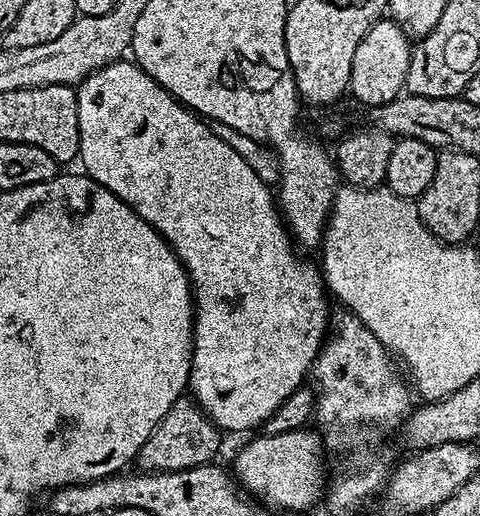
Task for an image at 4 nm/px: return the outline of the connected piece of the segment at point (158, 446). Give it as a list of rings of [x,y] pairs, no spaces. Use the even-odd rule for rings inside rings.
[[[183,396],[175,400],[174,406],[155,427],[135,458],[137,469],[143,472],[177,472],[197,468],[198,465],[211,463],[220,448],[222,434],[218,427],[191,397]]]

